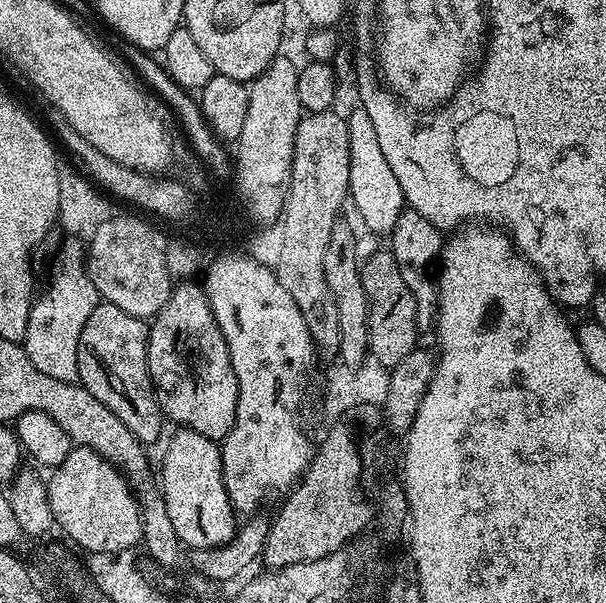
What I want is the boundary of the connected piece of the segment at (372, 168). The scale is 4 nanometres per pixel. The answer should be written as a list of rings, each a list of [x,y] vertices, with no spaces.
[[[357,107],[349,114],[348,132],[350,133],[350,181],[349,196],[365,225],[376,233],[391,234],[404,208],[404,194],[401,185],[387,164],[386,157],[379,148],[378,133],[374,121],[363,107]]]

